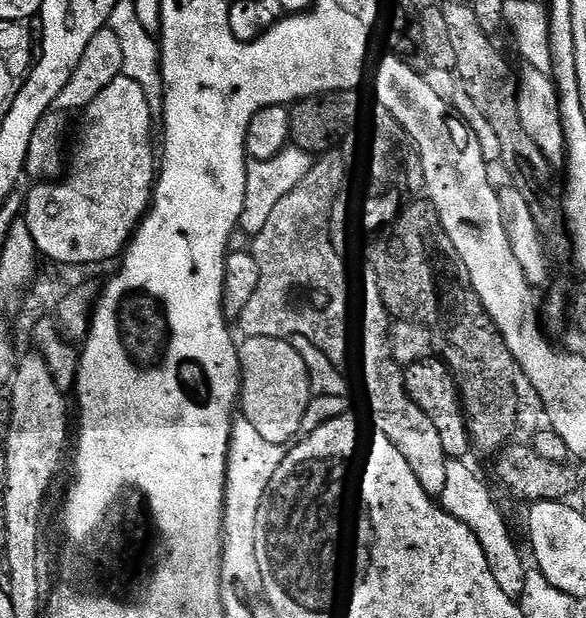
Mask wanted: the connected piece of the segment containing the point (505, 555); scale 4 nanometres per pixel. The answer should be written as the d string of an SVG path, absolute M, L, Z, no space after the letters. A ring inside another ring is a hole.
M460 459L449 460L446 471L446 488L440 498L441 508L454 515L460 522L466 523L478 539L486 553L490 571L502 589L511 599L519 600L525 590L525 575L527 564L524 565L522 557L512 539L508 525L494 501L487 485Z

